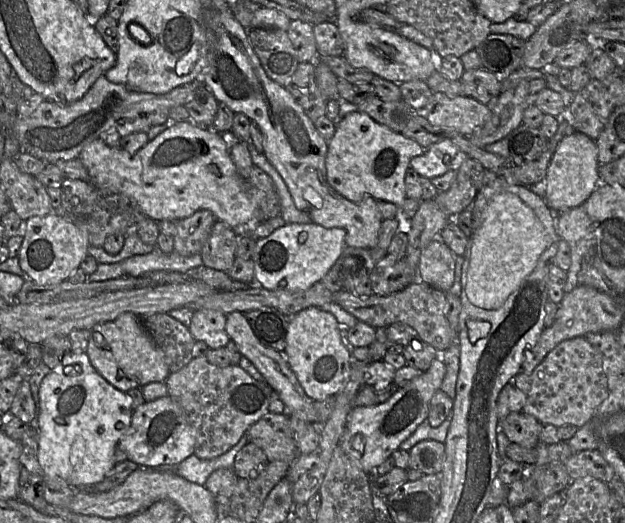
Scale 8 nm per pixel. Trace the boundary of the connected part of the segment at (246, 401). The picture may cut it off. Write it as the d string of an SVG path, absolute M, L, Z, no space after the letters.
M205 356L193 358L179 371L170 374L165 383L168 395L181 406L195 431L194 454L203 460L219 457L236 445L249 427L269 411L268 406L273 391L266 382L252 378L240 365L219 367L211 364Z

